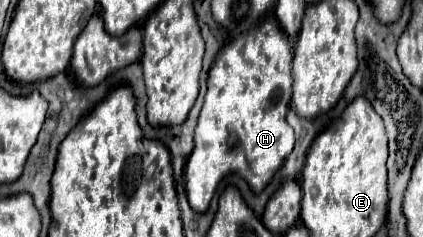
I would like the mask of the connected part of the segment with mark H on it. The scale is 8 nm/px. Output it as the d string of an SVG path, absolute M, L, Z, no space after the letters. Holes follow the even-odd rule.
M266 19L254 31L242 33L240 37L234 39L234 43L228 43L216 55L216 61L208 73L208 91L206 91L204 107L200 111L196 135L194 135L196 147L184 169L184 185L186 185L188 201L196 213L208 211L220 181L230 173L230 161L234 161L234 157L236 157L236 175L242 177L248 183L248 187L258 195L266 189L266 185L272 181L276 171L284 165L286 157L292 153L294 131L286 123L286 113L292 99L292 67L290 65L292 65L290 43L276 19ZM232 133L238 135L238 143L234 145L234 149L228 149L228 137Z

